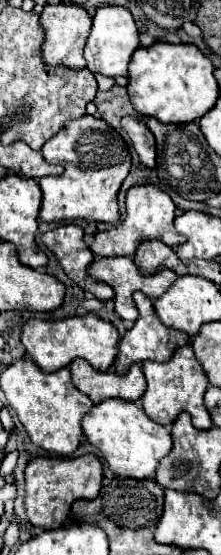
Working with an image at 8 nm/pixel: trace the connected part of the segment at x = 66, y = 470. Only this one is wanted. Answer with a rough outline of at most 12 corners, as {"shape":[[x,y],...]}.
{"shape":[[96,455],[36,457],[26,467],[26,515],[64,525],[102,487]]}

